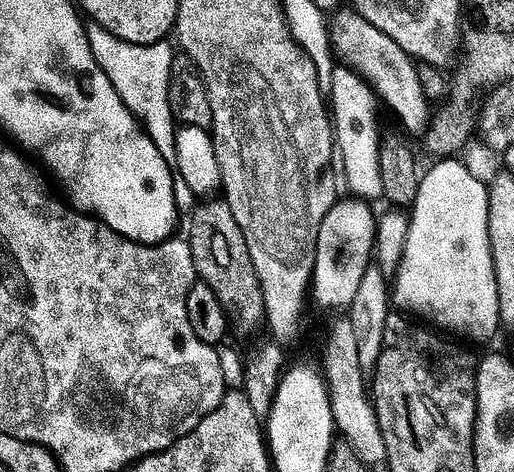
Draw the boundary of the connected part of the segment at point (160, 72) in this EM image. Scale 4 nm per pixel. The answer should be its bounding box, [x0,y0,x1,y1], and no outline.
[88,24,178,144]

